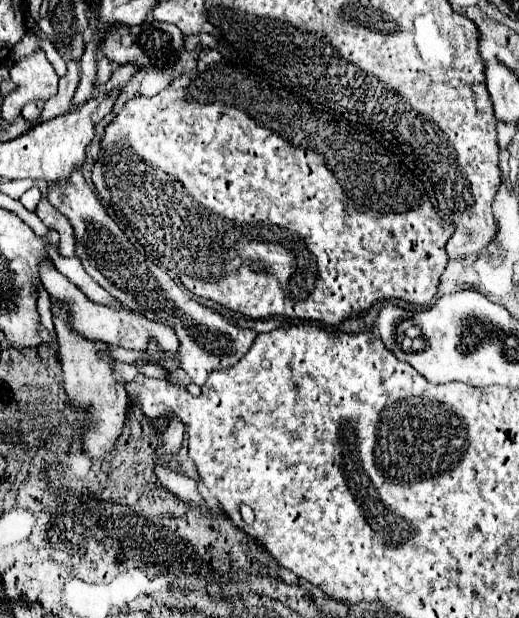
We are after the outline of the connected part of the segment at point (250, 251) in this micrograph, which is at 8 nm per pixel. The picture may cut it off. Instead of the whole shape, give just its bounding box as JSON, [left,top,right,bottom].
[92,50,454,326]

